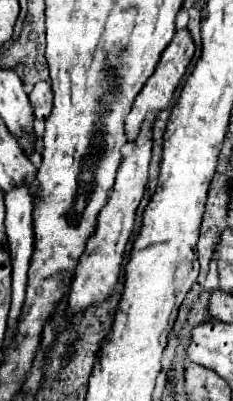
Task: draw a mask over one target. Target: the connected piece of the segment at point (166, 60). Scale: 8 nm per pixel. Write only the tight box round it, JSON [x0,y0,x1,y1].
[126,29,194,141]

